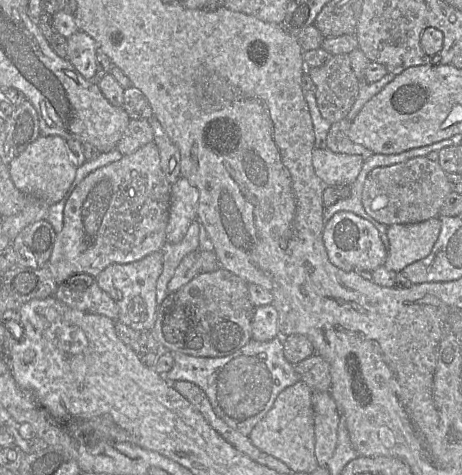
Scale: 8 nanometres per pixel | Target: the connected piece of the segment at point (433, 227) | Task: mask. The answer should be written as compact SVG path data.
M440 218L415 224L395 224L387 228L389 250L384 267L396 273L427 257L441 231Z

